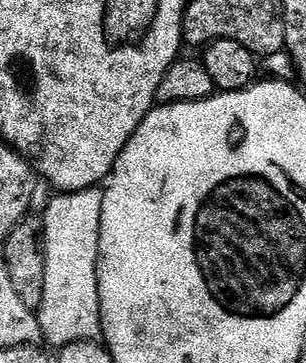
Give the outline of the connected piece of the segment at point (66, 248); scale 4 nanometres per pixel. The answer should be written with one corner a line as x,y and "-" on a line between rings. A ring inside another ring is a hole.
100,188
53,195
43,212
45,286
37,318
46,342
64,347
80,341
102,340
101,308
97,290
99,231
103,215

